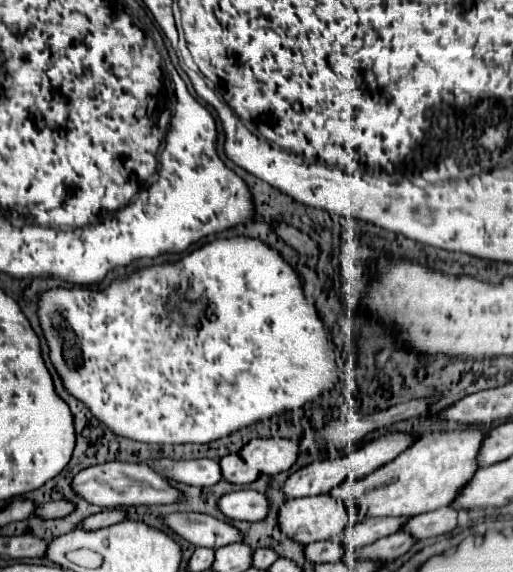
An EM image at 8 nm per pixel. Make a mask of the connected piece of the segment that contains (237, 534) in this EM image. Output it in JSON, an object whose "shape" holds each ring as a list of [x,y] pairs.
{"shape":[[[170,513],[164,517],[164,521],[170,531],[178,533],[196,547],[218,549],[230,543],[244,541],[244,533],[238,527],[206,513]]]}

